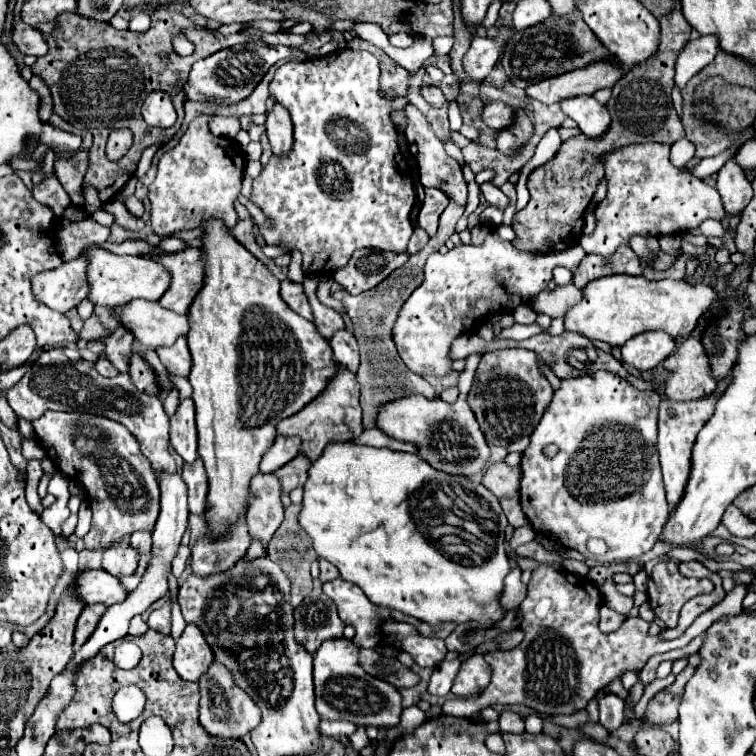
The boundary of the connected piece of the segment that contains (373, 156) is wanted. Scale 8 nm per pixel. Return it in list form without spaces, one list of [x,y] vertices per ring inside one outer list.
[[[344,48],[344,50],[336,50],[328,56],[322,58],[306,58],[302,62],[292,60],[284,66],[280,66],[274,74],[274,80],[270,82],[270,92],[276,98],[276,102],[280,102],[292,116],[292,124],[294,124],[294,144],[292,144],[292,152],[286,156],[278,158],[278,164],[266,164],[262,168],[262,172],[254,178],[252,184],[252,196],[250,202],[256,204],[266,218],[270,218],[270,226],[268,224],[260,224],[260,234],[264,238],[266,244],[270,246],[280,246],[284,254],[292,254],[294,250],[302,252],[302,272],[306,276],[310,274],[324,274],[324,272],[336,272],[338,268],[348,264],[348,258],[352,256],[354,250],[358,248],[380,248],[380,250],[394,250],[394,252],[404,252],[406,244],[414,232],[412,220],[410,220],[410,212],[416,204],[416,192],[414,192],[414,178],[412,172],[406,164],[406,160],[402,158],[400,150],[398,150],[398,140],[396,140],[396,126],[392,122],[390,112],[392,110],[402,110],[408,100],[406,98],[396,98],[396,100],[386,100],[380,96],[378,90],[378,76],[380,76],[380,68],[378,68],[378,60],[374,54],[366,52],[366,50],[352,50],[352,48]]]

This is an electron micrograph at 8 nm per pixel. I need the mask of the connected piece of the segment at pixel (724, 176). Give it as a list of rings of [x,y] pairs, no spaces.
[[[730,158],[720,170],[718,170],[718,192],[722,196],[722,206],[728,216],[738,216],[746,208],[746,204],[752,200],[752,186],[748,178],[744,176],[744,170]]]

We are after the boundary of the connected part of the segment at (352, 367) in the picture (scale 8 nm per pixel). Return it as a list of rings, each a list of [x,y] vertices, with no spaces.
[[[348,330],[336,332],[336,336],[332,336],[332,340],[330,340],[330,346],[334,350],[336,362],[342,368],[346,368],[350,372],[358,372],[358,366],[360,366],[358,342],[356,342],[356,338]]]

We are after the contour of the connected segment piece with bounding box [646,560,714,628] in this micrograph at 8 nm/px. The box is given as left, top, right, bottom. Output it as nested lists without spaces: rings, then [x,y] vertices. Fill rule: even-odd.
[[[674,560],[658,562],[650,572],[648,598],[654,614],[666,624],[666,628],[674,628],[678,622],[680,608],[698,594],[710,594],[714,584],[708,578],[684,578],[678,572],[678,564]]]

